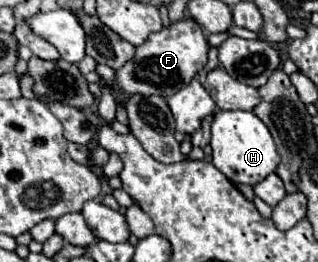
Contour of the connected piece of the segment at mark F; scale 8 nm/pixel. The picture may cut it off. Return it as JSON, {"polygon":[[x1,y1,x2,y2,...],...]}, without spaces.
{"polygon":[[187,17,183,21,171,23,169,27,151,33,149,39,141,47,137,47,135,57,117,71,117,85,121,91,111,93,115,99,119,97,127,99,131,93,169,97,187,83,191,83,191,79,205,67,207,53,209,53,207,37,203,33,203,27,199,27,195,19]]}

